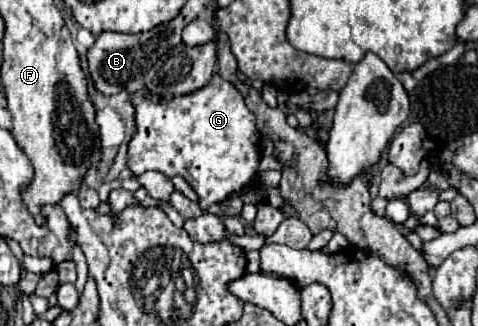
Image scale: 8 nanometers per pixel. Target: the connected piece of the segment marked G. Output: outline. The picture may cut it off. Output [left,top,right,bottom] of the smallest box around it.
[127,75,261,209]

